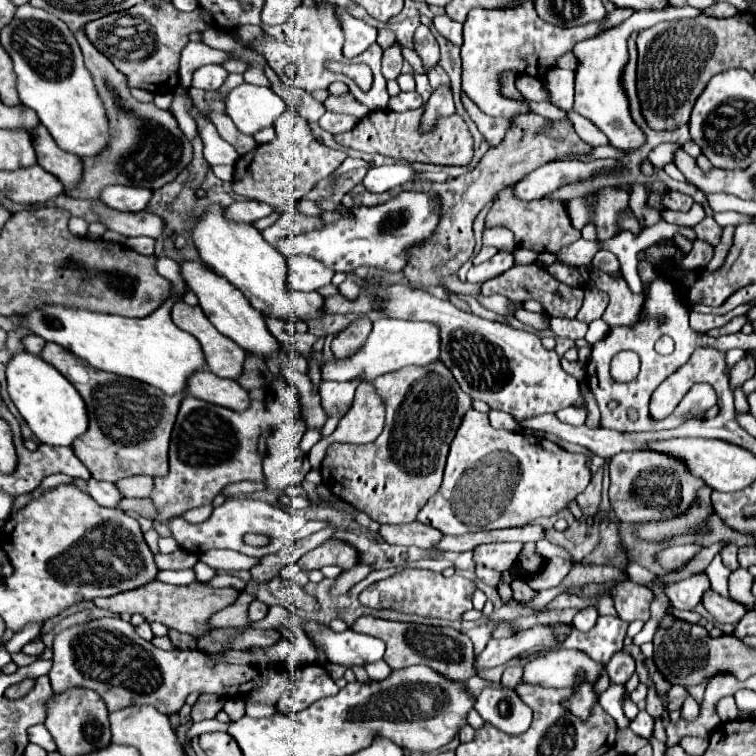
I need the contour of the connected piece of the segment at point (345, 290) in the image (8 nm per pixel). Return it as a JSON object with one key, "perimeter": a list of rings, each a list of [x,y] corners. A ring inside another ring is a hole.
{"perimeter":[[[347,276],[347,280],[343,284],[339,284],[339,294],[345,296],[347,300],[357,300],[359,290],[361,290],[361,286],[353,276]]]}

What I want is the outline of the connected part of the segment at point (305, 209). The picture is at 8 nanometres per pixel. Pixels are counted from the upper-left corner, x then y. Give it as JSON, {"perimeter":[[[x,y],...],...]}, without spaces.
{"perimeter":[[[302,199],[299,201],[297,208],[299,208],[299,212],[311,216],[319,216],[324,211],[316,205],[315,201],[307,199]]]}

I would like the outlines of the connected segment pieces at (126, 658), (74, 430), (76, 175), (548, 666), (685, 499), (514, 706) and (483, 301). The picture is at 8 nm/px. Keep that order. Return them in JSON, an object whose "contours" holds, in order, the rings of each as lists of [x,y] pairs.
{"contours":[[[[101,618],[101,620],[91,620],[79,626],[69,626],[61,630],[55,640],[53,640],[53,668],[49,670],[51,686],[53,692],[65,692],[71,686],[81,686],[95,690],[107,704],[109,712],[127,708],[131,704],[153,704],[159,712],[163,714],[175,714],[183,704],[187,694],[191,692],[209,692],[225,698],[243,698],[251,690],[257,690],[265,674],[259,668],[253,666],[231,666],[231,664],[217,664],[215,668],[209,668],[205,664],[207,656],[199,650],[161,650],[155,648],[151,642],[143,640],[137,636],[135,628],[129,622],[123,622],[121,618]]],[[[19,352],[7,362],[7,392],[41,444],[49,446],[71,446],[71,442],[85,434],[87,430],[87,412],[83,398],[75,386],[61,374],[57,368],[47,364],[41,356]]],[[[37,124],[37,128],[33,128],[31,136],[33,136],[35,154],[37,154],[37,164],[41,168],[45,168],[47,172],[55,174],[63,182],[65,190],[73,188],[81,180],[81,172],[83,172],[81,158],[77,158],[69,152],[61,152],[61,148],[57,148],[55,140],[43,128],[43,124]]],[[[553,650],[535,656],[525,666],[523,682],[545,688],[573,688],[585,680],[597,680],[605,664],[597,664],[581,650]]],[[[621,452],[609,462],[609,472],[611,506],[615,508],[621,522],[631,524],[657,522],[669,520],[669,516],[681,516],[693,504],[697,504],[697,488],[703,486],[703,480],[693,478],[681,462],[657,452]]],[[[483,688],[475,710],[485,722],[507,734],[521,734],[531,724],[531,708],[509,688]]],[[[478,294],[476,299],[483,307],[495,312],[498,315],[508,316],[512,315],[513,313],[513,305],[509,299],[505,298],[505,296],[498,294],[492,296],[484,296],[482,294]]]]}

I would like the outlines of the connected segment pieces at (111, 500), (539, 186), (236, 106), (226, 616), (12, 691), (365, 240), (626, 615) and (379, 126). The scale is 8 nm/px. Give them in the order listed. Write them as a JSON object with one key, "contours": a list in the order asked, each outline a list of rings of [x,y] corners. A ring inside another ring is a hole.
{"contours":[[[[93,478],[87,480],[87,492],[89,492],[89,496],[97,504],[107,506],[107,508],[113,508],[123,498],[119,494],[119,490],[115,488],[115,484],[111,484],[111,482],[99,482],[99,480],[93,480]]],[[[613,158],[595,160],[595,162],[549,162],[529,172],[523,180],[511,184],[511,188],[513,188],[513,194],[519,196],[519,200],[535,200],[535,198],[543,198],[545,194],[569,182],[589,178],[593,170],[613,168],[613,166],[617,166]]],[[[241,84],[233,88],[225,100],[225,114],[245,134],[273,126],[283,112],[285,102],[271,88],[263,86]]],[[[243,592],[237,598],[237,606],[229,606],[227,610],[221,610],[211,618],[211,626],[213,628],[245,628],[251,624],[249,616],[247,616],[247,608],[249,608],[249,604],[247,604],[245,592]]],[[[25,678],[25,680],[21,680],[19,684],[13,684],[13,686],[5,692],[5,696],[7,696],[7,698],[11,698],[11,700],[17,700],[17,698],[25,696],[25,694],[33,688],[33,684],[35,684],[35,680],[33,680],[33,678]]],[[[401,192],[385,204],[371,208],[353,208],[353,218],[325,224],[321,230],[287,236],[277,240],[275,248],[285,256],[307,254],[335,272],[353,272],[359,266],[375,266],[383,272],[401,272],[407,262],[407,250],[417,242],[425,242],[437,228],[441,204],[433,192]]],[[[621,582],[611,590],[611,598],[615,602],[617,614],[627,620],[643,620],[647,622],[651,618],[651,602],[653,602],[653,592],[637,586],[633,582]]],[[[425,106],[417,110],[407,110],[407,112],[393,112],[389,108],[373,110],[365,118],[361,118],[359,124],[355,124],[355,128],[335,134],[333,138],[341,146],[369,152],[369,154],[383,154],[393,160],[431,162],[431,164],[443,164],[443,166],[469,164],[473,158],[473,136],[465,120],[459,114],[451,114],[451,116],[439,118],[431,132],[421,132],[420,121],[423,112],[425,112]]]]}

